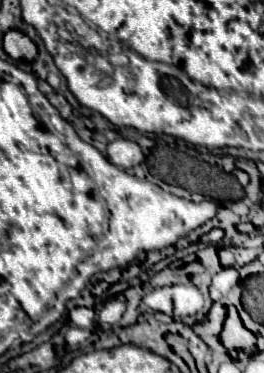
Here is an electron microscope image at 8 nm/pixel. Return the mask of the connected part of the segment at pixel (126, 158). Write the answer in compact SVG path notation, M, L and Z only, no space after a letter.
M123 138L113 140L107 146L107 156L119 168L133 168L133 166L137 166L137 164L141 164L145 160L141 148L135 142L123 140Z

